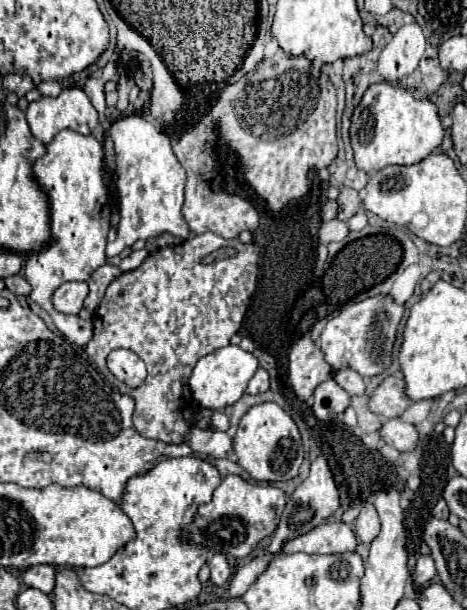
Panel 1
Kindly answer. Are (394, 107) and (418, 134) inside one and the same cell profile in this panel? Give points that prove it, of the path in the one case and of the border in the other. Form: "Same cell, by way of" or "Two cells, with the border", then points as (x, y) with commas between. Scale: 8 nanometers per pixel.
Same cell, by way of (406, 116)

